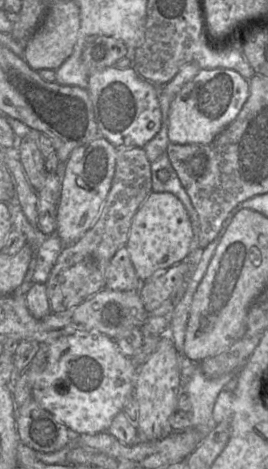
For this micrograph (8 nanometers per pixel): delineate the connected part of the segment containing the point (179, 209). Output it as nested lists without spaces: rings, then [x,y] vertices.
[[[151,192],[132,219],[126,244],[139,279],[148,280],[156,271],[168,270],[186,260],[190,255],[192,238],[191,220],[182,202],[169,192]]]

